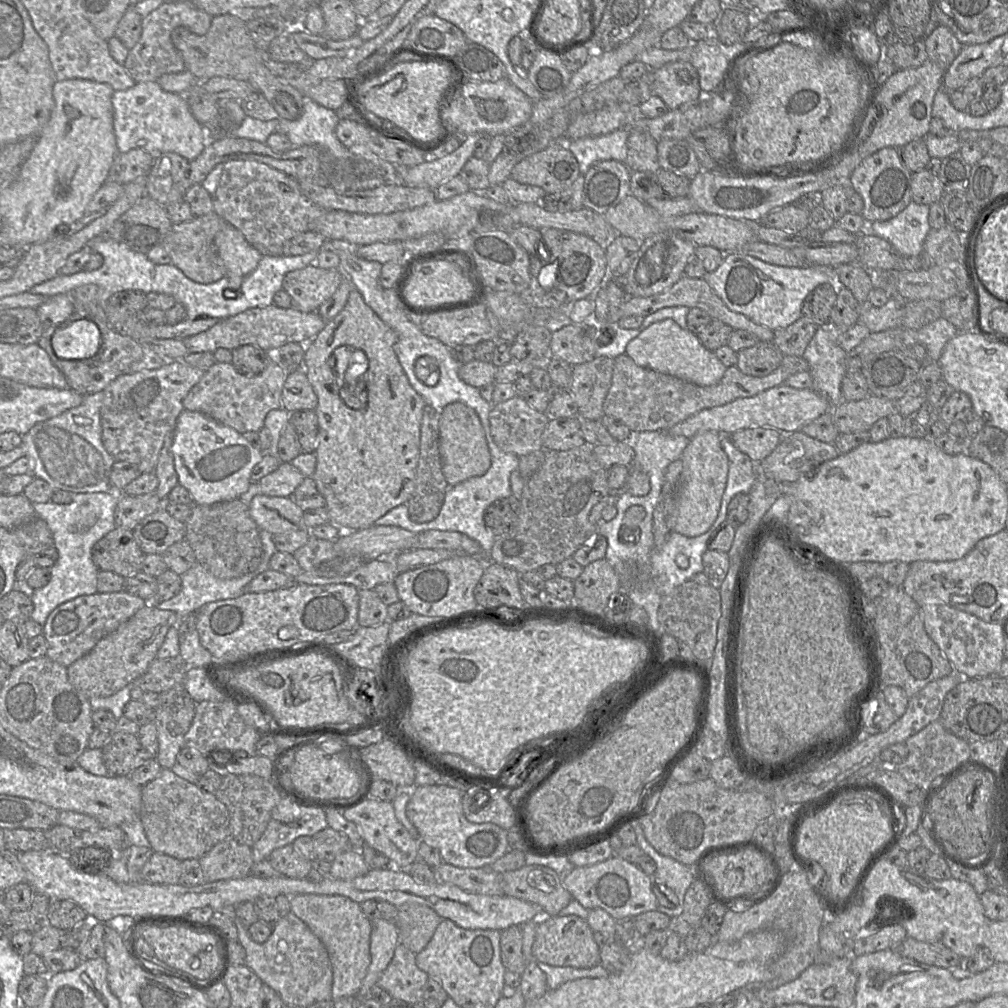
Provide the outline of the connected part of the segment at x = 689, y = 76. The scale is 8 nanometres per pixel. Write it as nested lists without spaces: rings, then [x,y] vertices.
[[[687,61],[670,62],[652,70],[652,95],[662,99],[670,110],[701,97],[697,70]]]

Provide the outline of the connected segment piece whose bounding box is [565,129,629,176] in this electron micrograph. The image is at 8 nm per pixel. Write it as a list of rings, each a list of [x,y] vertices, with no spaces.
[[[617,129],[606,135],[567,140],[565,146],[576,158],[580,175],[585,176],[590,167],[599,161],[624,163],[628,137],[628,129]]]

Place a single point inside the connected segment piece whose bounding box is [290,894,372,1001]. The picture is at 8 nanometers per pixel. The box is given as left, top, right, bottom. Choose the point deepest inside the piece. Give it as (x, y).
(340, 924)

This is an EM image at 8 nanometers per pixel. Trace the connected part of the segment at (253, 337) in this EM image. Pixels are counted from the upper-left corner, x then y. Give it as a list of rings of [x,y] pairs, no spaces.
[[[271,304],[264,308],[251,308],[220,320],[211,328],[183,341],[189,353],[213,353],[219,348],[232,351],[243,345],[254,345],[274,354],[280,347],[291,342],[307,344],[325,327],[325,324],[326,321],[317,312],[305,313],[295,308],[280,308]]]

